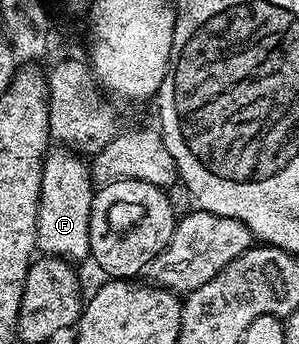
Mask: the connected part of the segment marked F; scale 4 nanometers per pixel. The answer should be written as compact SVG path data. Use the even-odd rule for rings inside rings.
M55 148L45 158L37 211L37 246L47 256L71 262L86 259L90 246L90 208L95 185L88 163L70 149Z

